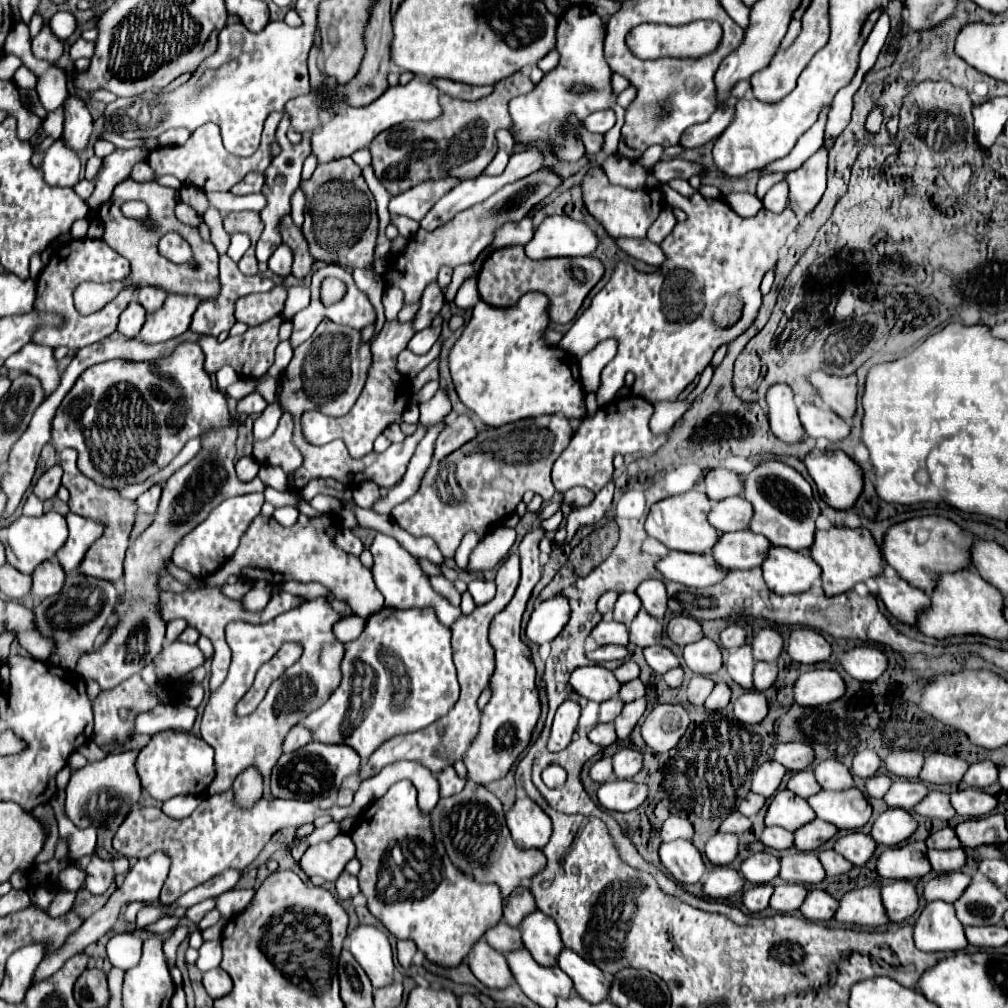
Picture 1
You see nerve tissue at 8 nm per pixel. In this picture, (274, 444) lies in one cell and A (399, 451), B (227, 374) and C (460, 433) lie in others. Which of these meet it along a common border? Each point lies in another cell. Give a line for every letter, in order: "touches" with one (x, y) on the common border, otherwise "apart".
A: touches (297, 449)
B: apart
C: apart

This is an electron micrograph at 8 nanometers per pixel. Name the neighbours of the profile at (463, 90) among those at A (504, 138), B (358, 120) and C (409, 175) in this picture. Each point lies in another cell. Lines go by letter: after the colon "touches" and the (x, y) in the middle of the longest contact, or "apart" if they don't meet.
A: apart
B: touches (436, 86)
C: touches (467, 100)

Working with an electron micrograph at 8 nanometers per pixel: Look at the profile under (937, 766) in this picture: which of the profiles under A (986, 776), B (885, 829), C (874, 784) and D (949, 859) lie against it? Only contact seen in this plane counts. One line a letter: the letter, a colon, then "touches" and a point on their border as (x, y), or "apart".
A: touches (965, 772)
B: apart
C: apart
D: apart

